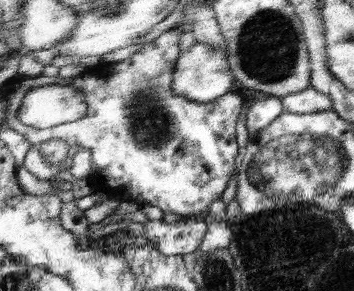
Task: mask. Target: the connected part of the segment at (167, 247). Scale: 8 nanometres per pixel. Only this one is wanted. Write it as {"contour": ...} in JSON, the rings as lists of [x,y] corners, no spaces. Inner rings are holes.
{"contour":[[[184,218],[178,223],[168,223],[163,220],[148,220],[144,222],[146,224],[147,236],[155,237],[156,250],[160,254],[167,256],[183,256],[184,254],[191,254],[202,245],[204,237],[206,236],[207,231],[207,220],[193,220]]]}

